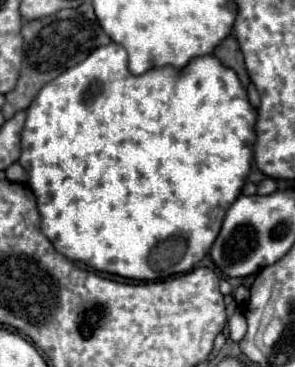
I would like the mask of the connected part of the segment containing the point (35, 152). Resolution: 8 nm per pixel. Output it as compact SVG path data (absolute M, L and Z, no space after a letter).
M110 43L100 49L94 49L82 63L70 67L68 71L52 79L48 85L44 85L44 89L40 89L40 93L36 95L26 113L28 117L22 131L22 155L18 163L26 169L28 185L36 195L36 205L40 213L40 231L52 241L56 251L64 253L70 261L80 261L94 267L96 271L114 273L128 279L158 281L162 277L172 277L182 271L184 273L190 271L212 247L212 241L220 231L220 225L214 225L214 221L222 223L228 205L232 205L232 201L236 201L236 197L242 193L252 163L252 145L256 139L254 133L256 111L248 103L248 95L240 85L236 73L228 67L222 67L214 55L196 57L182 71L176 71L172 67L160 67L150 69L148 73L136 77L128 71L128 55L124 47Z

